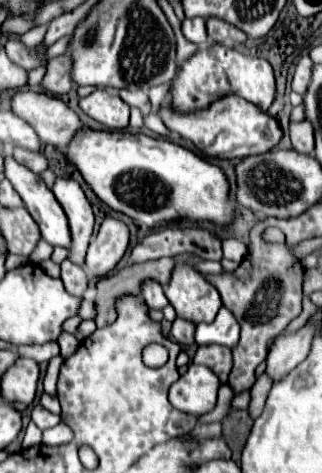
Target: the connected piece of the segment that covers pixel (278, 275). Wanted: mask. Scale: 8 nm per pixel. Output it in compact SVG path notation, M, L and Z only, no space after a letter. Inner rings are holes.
M252 230L252 242L248 246L250 248L248 256L242 260L242 264L234 272L206 274L206 280L216 286L223 306L234 312L236 320L242 326L240 342L232 348L234 366L232 366L232 372L228 376L228 384L232 386L234 394L246 392L246 390L250 390L254 386L254 382L256 382L256 368L266 360L266 354L268 354L268 340L272 336L276 336L278 332L282 332L302 312L302 266L300 266L300 260L290 254L286 244L266 242L262 238L262 232L264 230Z

